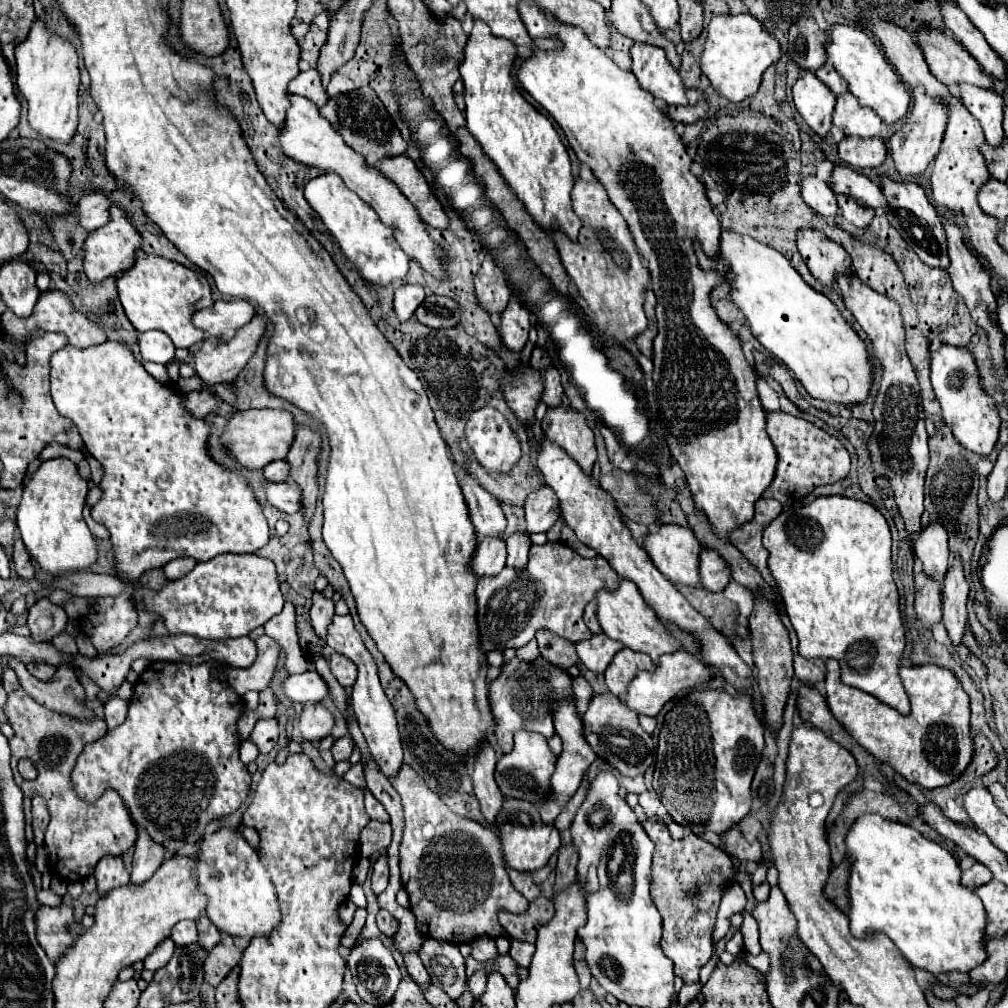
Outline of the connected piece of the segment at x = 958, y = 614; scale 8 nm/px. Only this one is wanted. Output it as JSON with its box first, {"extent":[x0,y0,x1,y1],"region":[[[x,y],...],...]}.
{"extent":[942,555,970,645],"region":[[[956,555],[952,559],[952,565],[948,567],[942,585],[944,585],[944,589],[942,589],[942,603],[944,603],[942,623],[946,625],[952,645],[960,645],[960,641],[964,637],[966,601],[968,601],[968,593],[970,593],[970,585],[964,577],[960,555]]]}

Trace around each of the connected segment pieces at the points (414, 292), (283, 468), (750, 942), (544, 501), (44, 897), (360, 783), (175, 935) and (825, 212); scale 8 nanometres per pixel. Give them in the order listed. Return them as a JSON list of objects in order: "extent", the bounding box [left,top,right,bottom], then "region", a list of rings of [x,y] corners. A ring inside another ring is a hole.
[{"extent":[394,283,426,321],"region":[[[402,283],[396,291],[394,291],[394,309],[400,321],[406,321],[414,315],[414,311],[418,309],[418,305],[424,301],[426,293],[422,285],[412,285],[412,283]]]},{"extent":[264,459,290,481],"region":[[[284,459],[282,461],[274,461],[274,463],[264,467],[264,477],[268,481],[286,481],[288,475],[290,475],[290,465]]]},{"extent":[740,911,761,956],"region":[[[743,911],[744,918],[742,927],[740,929],[744,938],[744,949],[750,955],[757,956],[761,953],[761,945],[759,942],[759,930],[756,920],[746,911]]]},{"extent":[526,487,560,533],"region":[[[540,487],[526,497],[526,529],[530,533],[546,533],[560,517],[558,497],[550,487]]]},{"extent":[38,889,62,905],"region":[[[42,889],[42,891],[38,891],[38,901],[42,903],[42,905],[60,905],[62,903],[62,895],[58,895],[58,893],[54,893],[52,889]]]},{"extent":[344,763,366,789],"region":[[[360,763],[352,765],[352,767],[350,767],[348,771],[346,771],[344,779],[346,779],[348,783],[352,783],[352,785],[360,787],[360,789],[366,789],[366,779],[364,779],[364,769],[362,769],[362,765],[360,765]]]},{"extent":[172,921,198,945],"region":[[[180,921],[172,929],[172,939],[176,945],[190,945],[198,941],[198,929],[196,921]]]},{"extent":[800,177,838,217],"region":[[[806,177],[800,183],[800,187],[802,187],[802,199],[806,201],[808,207],[812,207],[822,217],[836,217],[838,213],[836,195],[828,187],[828,183],[818,181],[816,177]]]}]

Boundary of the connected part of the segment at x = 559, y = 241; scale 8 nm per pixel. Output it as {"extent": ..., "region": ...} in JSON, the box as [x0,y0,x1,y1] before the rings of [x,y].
{"extent":[554,179,650,339],"region":[[[574,179],[572,189],[572,209],[582,219],[582,229],[578,241],[570,241],[564,233],[554,231],[554,243],[562,257],[572,283],[578,293],[588,303],[588,309],[596,315],[592,323],[608,337],[614,339],[614,333],[620,331],[628,339],[634,339],[640,331],[646,329],[648,319],[644,315],[644,289],[650,281],[650,271],[644,259],[634,247],[630,229],[618,209],[610,203],[602,183],[598,179],[584,181]]]}

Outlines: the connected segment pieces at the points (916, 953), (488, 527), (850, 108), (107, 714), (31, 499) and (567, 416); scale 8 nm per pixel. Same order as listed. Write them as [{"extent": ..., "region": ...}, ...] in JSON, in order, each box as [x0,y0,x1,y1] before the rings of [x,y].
[{"extent":[846,815,988,975],"region":[[[880,815],[860,817],[846,835],[846,849],[852,861],[848,895],[850,895],[850,929],[856,937],[864,937],[870,929],[882,931],[888,935],[894,945],[900,949],[904,959],[914,967],[926,969],[934,975],[962,971],[968,973],[976,965],[984,963],[988,953],[984,945],[986,929],[986,911],[978,895],[962,887],[958,861],[938,843],[922,837],[912,827],[906,827],[896,821],[888,821]]]},{"extent":[462,473,506,539],"region":[[[464,473],[462,481],[462,491],[466,497],[466,503],[470,507],[470,517],[472,523],[478,531],[478,539],[486,535],[502,535],[506,527],[506,517],[504,511],[494,495],[490,495],[470,473]]]},{"extent":[832,91,882,137],"region":[[[850,91],[836,97],[832,117],[834,125],[838,125],[846,135],[860,135],[860,137],[880,135],[882,119],[878,119],[878,115],[870,107],[860,107],[858,99],[854,99]]]},{"extent":[104,697,128,729],"region":[[[112,697],[106,705],[104,705],[104,719],[108,729],[114,729],[118,725],[122,725],[122,721],[126,719],[126,711],[128,711],[128,701]]]},{"extent":[16,457,96,577],"region":[[[66,457],[42,461],[40,469],[24,485],[16,525],[30,557],[38,561],[50,577],[62,577],[68,571],[86,569],[96,561],[96,543],[82,519],[86,495],[88,481],[80,477],[78,465]]]},{"extent":[542,405,596,473],"region":[[[570,405],[548,407],[542,419],[542,431],[550,441],[564,447],[564,451],[570,453],[582,469],[586,469],[586,473],[592,471],[592,465],[596,463],[596,447],[594,433],[586,425],[584,413]]]}]

